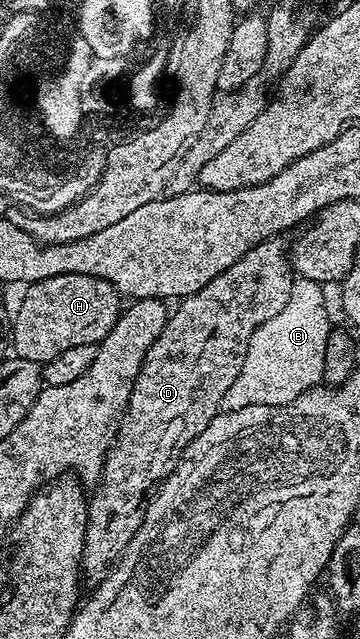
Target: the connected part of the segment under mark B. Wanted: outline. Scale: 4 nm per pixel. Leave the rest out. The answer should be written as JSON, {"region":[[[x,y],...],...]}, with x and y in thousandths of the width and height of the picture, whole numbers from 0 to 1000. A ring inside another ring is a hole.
{"region":[[[847,433],[814,438],[794,480],[706,518],[683,549],[683,568],[672,568],[661,593],[650,593],[639,612],[628,612],[617,642],[661,643],[708,634],[803,634],[850,610],[897,598],[906,531],[928,513],[925,504],[911,504],[911,471],[900,466],[900,452],[892,441]]]}

